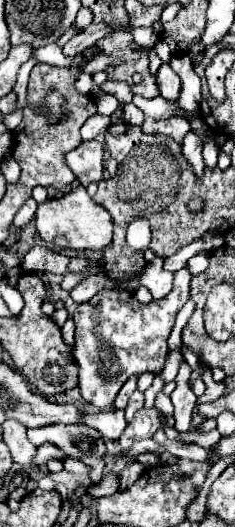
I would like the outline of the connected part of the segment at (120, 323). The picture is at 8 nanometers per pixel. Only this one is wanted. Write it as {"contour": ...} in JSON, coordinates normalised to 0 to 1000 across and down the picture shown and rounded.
{"contour":[[[800,509],[740,516],[732,554],[689,569],[647,569],[638,577],[587,573],[553,550],[485,546],[468,554],[417,554],[391,569],[323,584],[315,676],[340,694],[332,736],[374,767],[409,774],[468,774],[553,713],[689,706],[715,672],[715,638],[732,630],[749,596],[809,565],[809,531],[817,520]]]}

